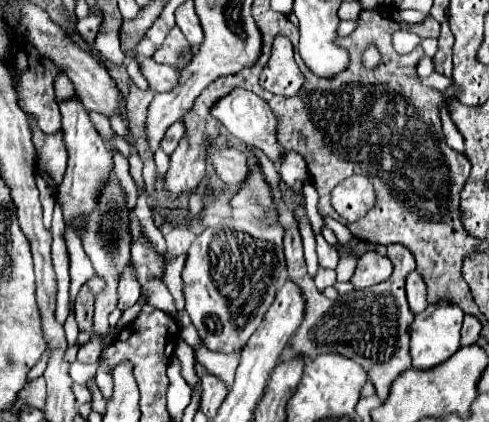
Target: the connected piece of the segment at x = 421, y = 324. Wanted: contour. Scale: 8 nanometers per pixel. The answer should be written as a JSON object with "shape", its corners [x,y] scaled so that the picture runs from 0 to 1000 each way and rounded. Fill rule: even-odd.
{"shape":[[[875,720],[871,735],[855,739],[847,749],[847,763],[838,773],[838,844],[843,844],[843,867],[855,877],[875,877],[888,872],[892,863],[904,863],[916,853],[937,825],[941,825],[941,777],[945,777],[945,730],[933,720]]]}

